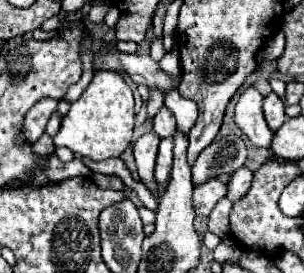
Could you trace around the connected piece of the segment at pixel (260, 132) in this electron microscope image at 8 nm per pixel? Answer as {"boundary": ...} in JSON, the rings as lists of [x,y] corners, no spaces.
{"boundary":[[[255,88],[243,90],[235,106],[235,124],[255,146],[269,148],[273,130],[269,130],[269,126],[265,124],[261,106],[263,106],[263,96]]]}

